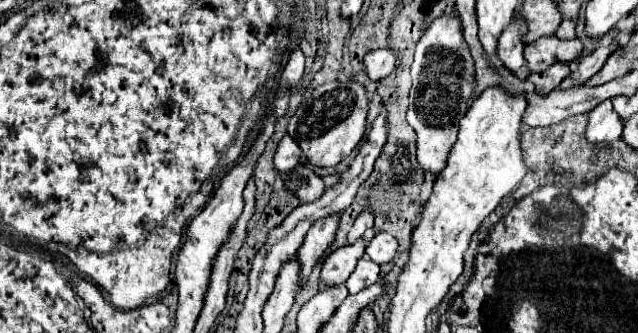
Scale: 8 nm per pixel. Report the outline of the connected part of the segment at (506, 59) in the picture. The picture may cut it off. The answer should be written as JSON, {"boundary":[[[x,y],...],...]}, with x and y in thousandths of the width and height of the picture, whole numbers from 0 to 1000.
{"boundary":[[[809,54],[781,120],[781,174],[803,216],[812,216],[815,198],[821,192],[821,138],[824,138],[818,120],[821,90],[828,90],[821,54]]]}

